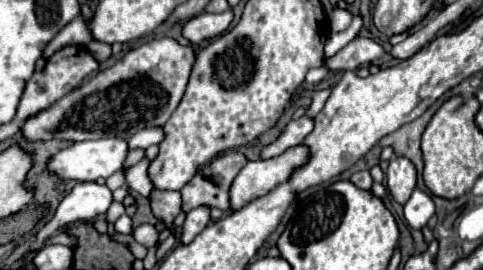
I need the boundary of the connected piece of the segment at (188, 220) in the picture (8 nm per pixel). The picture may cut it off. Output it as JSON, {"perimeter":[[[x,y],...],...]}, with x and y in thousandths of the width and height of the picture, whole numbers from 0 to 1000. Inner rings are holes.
{"perimeter":[[[416,759],[416,767],[395,774],[383,804],[383,826],[379,826],[375,900],[391,900],[408,863],[416,863],[433,833],[433,819],[437,819],[437,767]]]}

